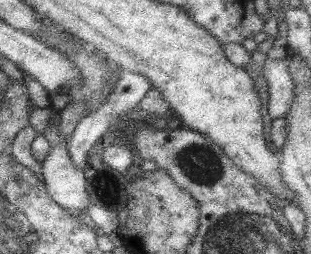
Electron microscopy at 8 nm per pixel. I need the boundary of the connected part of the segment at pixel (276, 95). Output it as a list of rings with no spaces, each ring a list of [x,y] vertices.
[[[267,58],[263,72],[269,85],[269,116],[273,120],[285,119],[295,100],[295,81],[289,72],[288,60]]]

